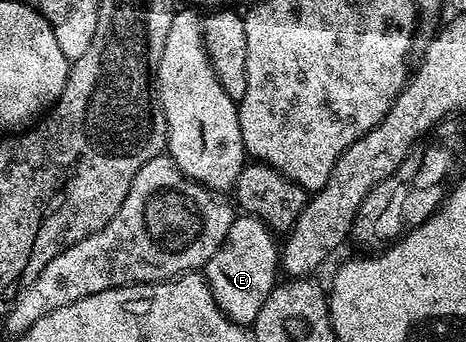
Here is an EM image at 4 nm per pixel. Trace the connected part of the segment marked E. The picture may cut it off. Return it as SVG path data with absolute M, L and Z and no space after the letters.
M248 214L238 215L231 222L231 230L227 230L225 243L205 263L203 275L219 310L226 318L242 326L252 325L274 285L278 283L279 244L273 239L273 229L259 218Z

